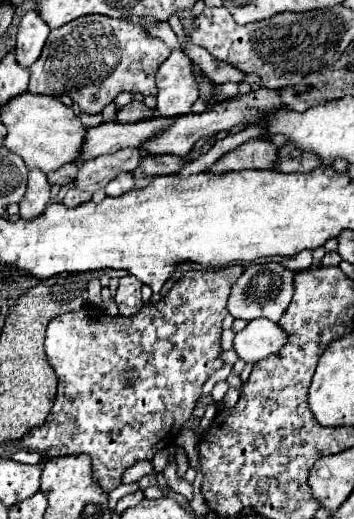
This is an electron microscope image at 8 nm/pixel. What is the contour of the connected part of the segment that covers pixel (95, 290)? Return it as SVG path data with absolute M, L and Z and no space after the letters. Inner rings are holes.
M97 278L89 280L89 286L87 286L87 300L93 304L93 306L99 306L101 308L101 284Z

